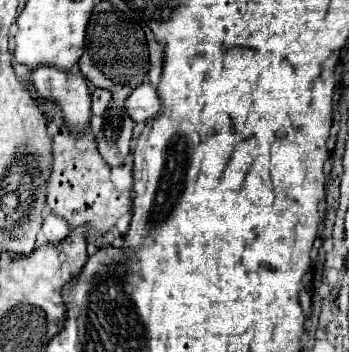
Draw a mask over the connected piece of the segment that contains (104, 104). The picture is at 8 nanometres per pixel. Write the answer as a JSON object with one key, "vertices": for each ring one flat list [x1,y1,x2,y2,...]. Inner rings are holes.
{"vertices":[[96,88,92,92,92,114,100,116,108,108,108,102,110,102,110,92]]}

